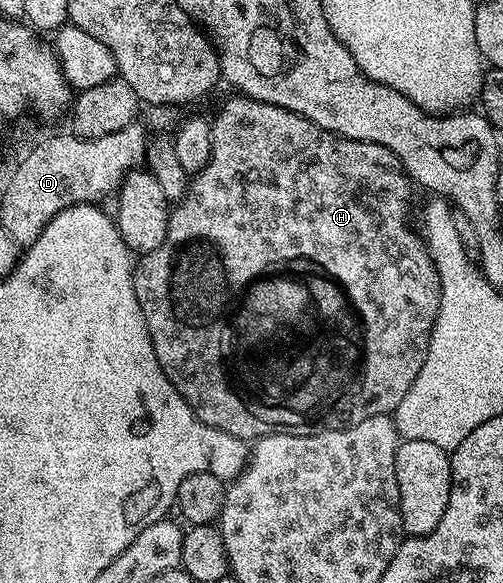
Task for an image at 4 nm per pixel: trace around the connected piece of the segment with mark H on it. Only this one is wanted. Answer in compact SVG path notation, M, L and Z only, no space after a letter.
M235 96L226 98L221 103L216 117L211 118L212 134L210 135L210 143L212 146L210 147L210 159L189 180L188 189L184 192L184 196L175 202L174 208L169 212L166 237L162 239L162 243L158 247L154 247L154 251L143 254L135 262L132 270L134 295L138 295L138 307L142 307L142 315L146 319L146 327L154 347L154 355L158 355L158 363L162 367L166 379L170 379L170 383L174 383L178 395L182 395L182 399L186 399L186 403L194 411L194 415L198 415L198 419L202 419L202 423L206 423L210 427L218 427L218 431L226 431L235 437L255 439L265 437L271 433L310 435L311 433L321 433L323 429L343 429L345 425L353 425L362 419L370 419L379 413L391 414L398 407L398 403L402 403L406 391L410 391L410 387L422 367L424 355L428 350L428 336L432 333L432 324L438 315L438 303L440 302L440 280L428 250L424 247L424 238L417 230L415 233L414 230L408 229L408 200L412 197L412 189L414 190L413 182L405 173L404 168L400 166L400 160L390 150L378 143L346 139L318 127L300 113L286 111L282 107L270 103L255 101L253 97Z

